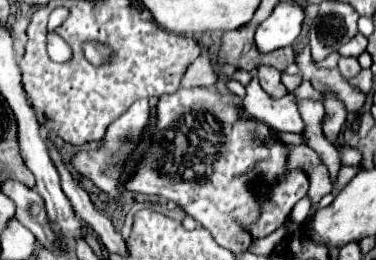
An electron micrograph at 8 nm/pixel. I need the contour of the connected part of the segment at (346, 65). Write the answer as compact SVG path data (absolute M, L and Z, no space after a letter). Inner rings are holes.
M340 57L338 69L340 69L340 73L348 79L348 77L354 77L354 75L360 71L360 63L358 63L356 57Z

